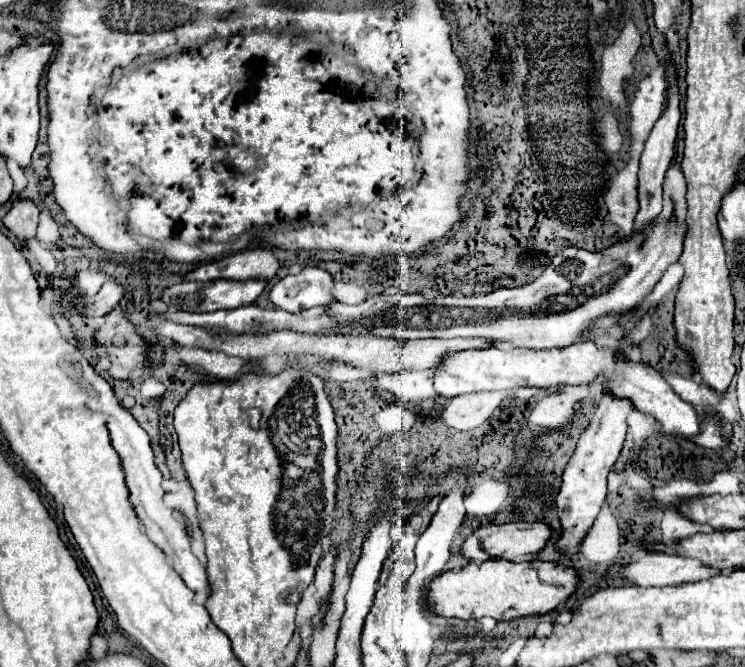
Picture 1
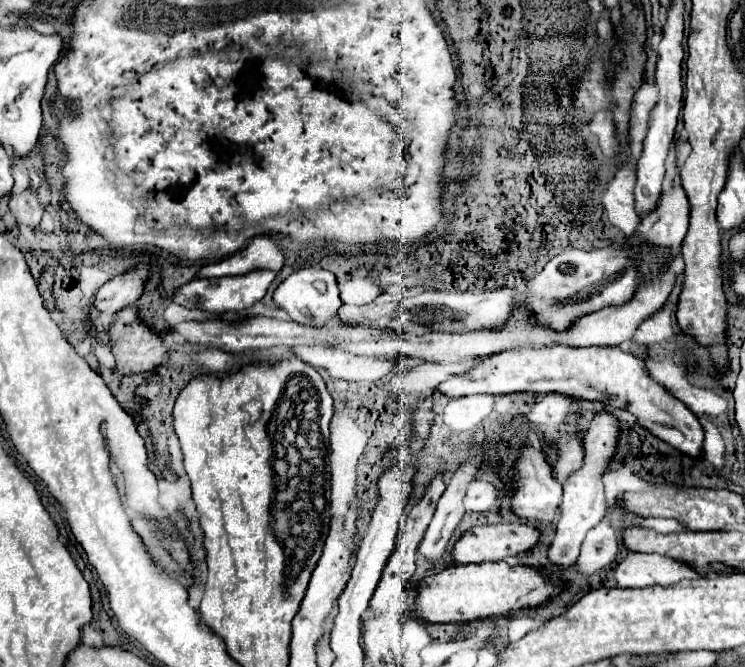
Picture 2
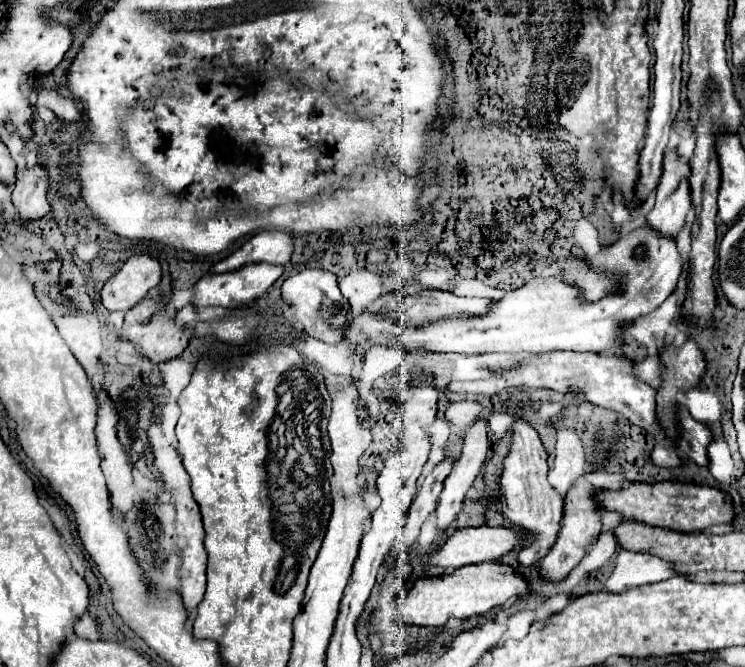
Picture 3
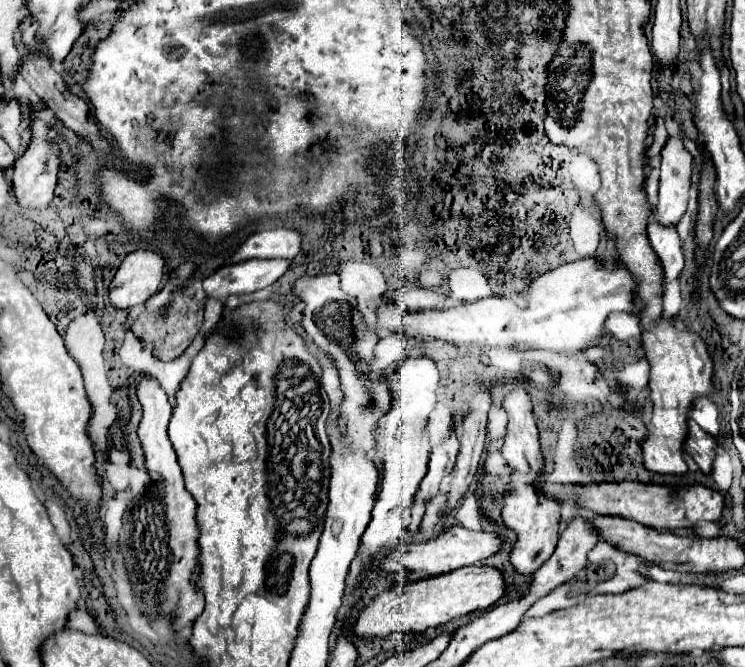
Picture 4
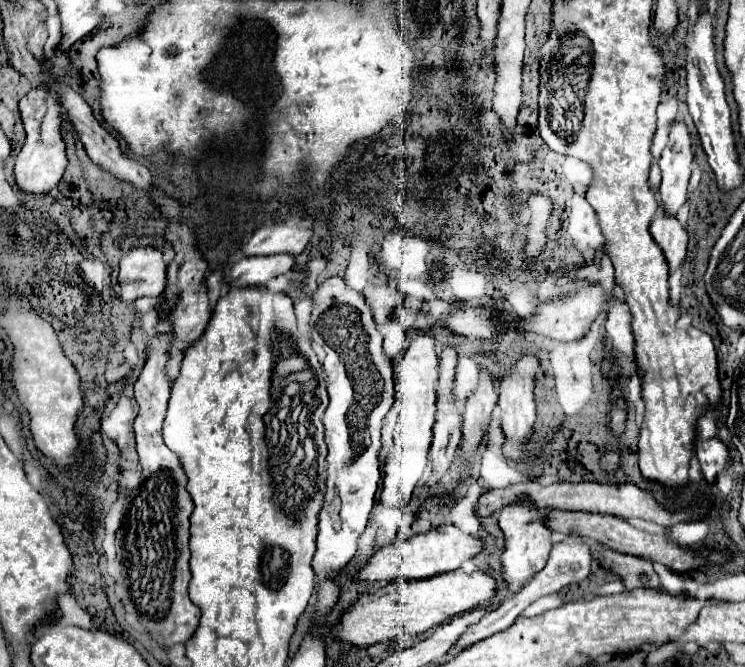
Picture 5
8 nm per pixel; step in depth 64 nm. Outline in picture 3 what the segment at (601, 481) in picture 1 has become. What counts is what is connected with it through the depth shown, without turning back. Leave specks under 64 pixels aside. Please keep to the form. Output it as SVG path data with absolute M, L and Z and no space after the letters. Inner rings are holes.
M578 478L572 484L572 488L568 490L566 504L564 504L564 508L566 508L564 526L558 532L558 538L556 538L556 544L552 546L552 552L540 562L538 572L540 572L542 582L548 582L548 584L562 582L580 564L580 560L586 554L586 546L590 546L594 536L600 534L602 522L600 522L600 508L594 502L594 492L596 492L596 488L590 482L586 482L584 478Z

